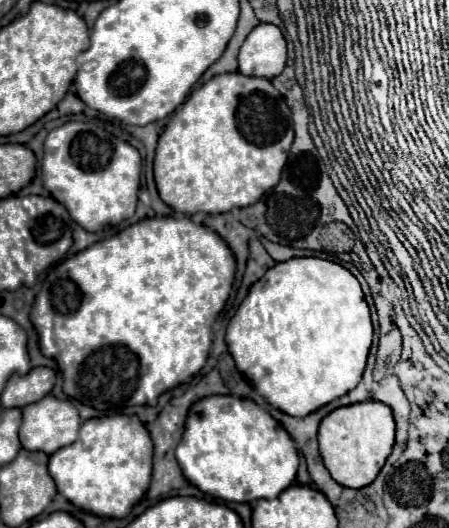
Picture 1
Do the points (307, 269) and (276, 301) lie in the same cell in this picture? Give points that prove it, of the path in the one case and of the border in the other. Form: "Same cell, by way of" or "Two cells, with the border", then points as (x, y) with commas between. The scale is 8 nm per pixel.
Same cell, by way of (287, 284)

